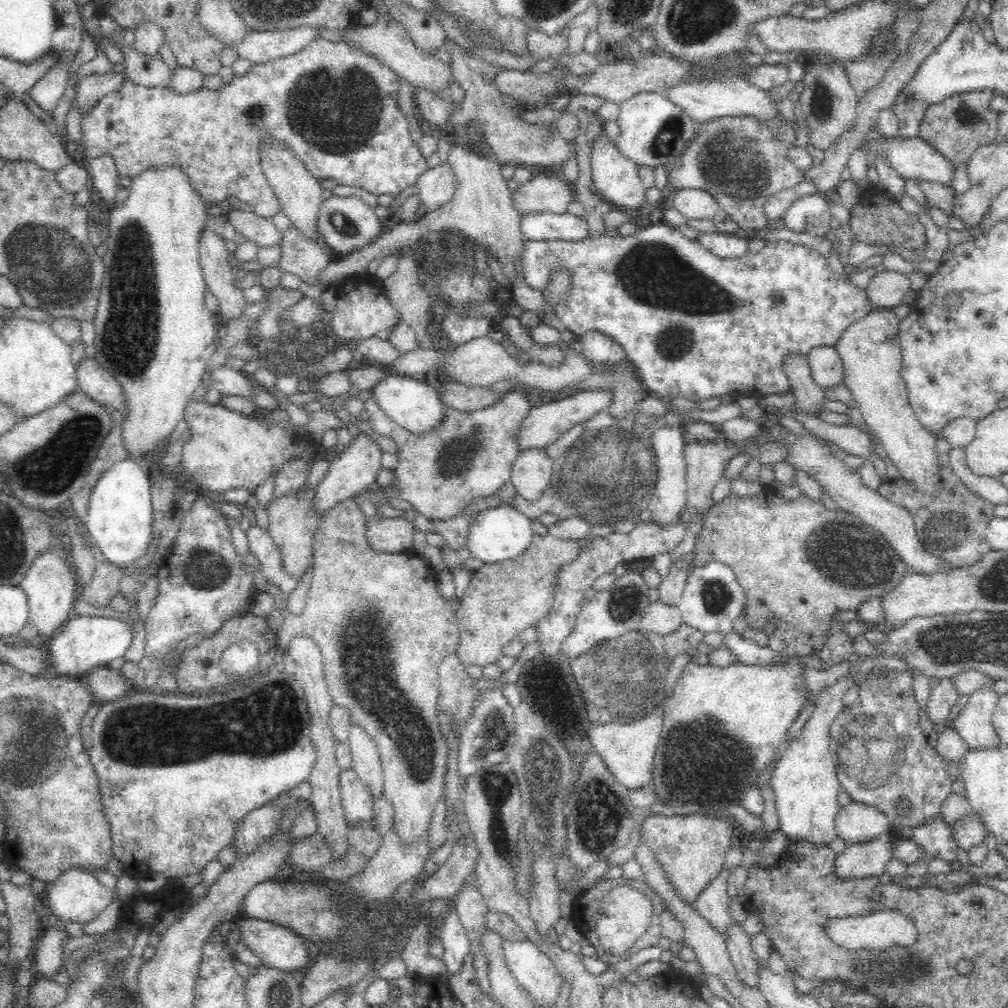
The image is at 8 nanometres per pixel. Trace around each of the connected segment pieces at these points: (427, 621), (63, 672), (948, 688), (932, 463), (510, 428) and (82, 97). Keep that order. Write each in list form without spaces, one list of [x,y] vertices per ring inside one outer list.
[[[353,498],[343,500],[340,504],[327,510],[327,512],[321,516],[314,537],[314,556],[311,558],[312,579],[306,598],[305,609],[300,616],[290,613],[285,618],[283,629],[279,629],[277,632],[277,644],[280,651],[287,646],[287,643],[294,634],[304,634],[308,637],[312,637],[312,640],[318,645],[318,649],[320,649],[320,663],[322,663],[322,675],[324,675],[328,693],[330,693],[336,705],[351,711],[352,716],[366,729],[370,738],[375,742],[376,750],[379,754],[380,766],[382,767],[383,792],[385,792],[388,800],[395,808],[394,818],[396,826],[399,828],[400,836],[404,840],[407,840],[407,842],[410,842],[412,838],[416,838],[418,834],[422,834],[422,832],[428,828],[428,822],[430,822],[436,800],[438,800],[440,790],[442,790],[442,782],[444,782],[447,748],[440,734],[437,717],[437,702],[439,701],[440,689],[437,672],[439,664],[444,657],[458,652],[461,634],[457,615],[452,614],[448,601],[438,592],[438,582],[436,582],[436,578],[428,572],[426,564],[420,560],[420,557],[404,556],[404,554],[399,553],[376,553],[369,550],[365,538],[364,524],[366,524],[365,514],[361,511],[361,508]]]
[[[70,615],[68,620],[50,636],[39,643],[44,657],[44,670],[52,676],[76,678],[90,670],[104,669],[115,658],[124,657],[124,653],[132,643],[131,628],[122,619],[103,616]]]
[[[948,678],[942,679],[941,682],[933,686],[925,708],[928,720],[932,722],[933,726],[944,723],[948,719],[950,708],[958,702],[959,698],[959,694]]]
[[[872,308],[868,314],[864,314],[860,320],[852,322],[836,340],[834,349],[842,359],[844,386],[852,393],[852,397],[856,400],[857,408],[860,409],[869,429],[880,439],[880,444],[886,451],[887,458],[894,463],[900,479],[914,489],[918,489],[920,493],[928,495],[928,497],[937,497],[945,491],[946,481],[944,481],[944,466],[938,464],[941,455],[938,454],[937,440],[935,432],[928,431],[922,426],[920,420],[914,415],[912,408],[907,400],[907,391],[904,383],[900,379],[900,341],[896,337],[898,330],[898,322],[896,315],[891,309]]]
[[[508,392],[498,406],[470,413],[459,412],[443,403],[442,419],[422,433],[400,427],[382,413],[376,402],[366,397],[364,416],[374,431],[396,444],[396,491],[400,498],[416,513],[442,522],[466,512],[474,501],[496,495],[509,482],[512,464],[519,454],[515,437],[530,410],[529,400],[520,392]]]
[[[114,69],[104,72],[104,74],[88,74],[79,81],[72,105],[78,106],[84,111],[94,102],[98,102],[104,94],[118,90],[128,80],[126,72],[116,72]]]

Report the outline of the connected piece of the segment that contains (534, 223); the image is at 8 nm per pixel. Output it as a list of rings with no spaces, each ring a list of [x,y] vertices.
[[[546,212],[525,213],[520,216],[520,235],[524,240],[582,240],[588,237],[589,226],[584,219],[570,214]]]

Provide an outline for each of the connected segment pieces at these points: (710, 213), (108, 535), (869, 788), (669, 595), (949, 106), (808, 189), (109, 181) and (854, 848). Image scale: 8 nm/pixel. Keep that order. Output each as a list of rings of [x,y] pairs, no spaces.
[[[692,188],[677,190],[672,208],[687,220],[712,219],[719,212],[717,201],[708,191]]]
[[[126,456],[103,471],[90,488],[86,500],[86,535],[90,536],[101,553],[118,566],[140,558],[148,547],[152,533],[152,503],[150,496],[150,470],[138,459]]]
[[[894,670],[894,673],[892,673],[892,676],[890,676],[890,681],[892,681],[890,687],[892,687],[891,694],[893,694],[893,700],[890,697],[882,695],[877,696],[880,694],[878,689],[869,689],[869,682],[867,682],[868,678],[869,676],[866,675],[861,681],[859,698],[850,707],[844,707],[843,710],[838,713],[836,720],[834,720],[834,722],[831,724],[829,748],[831,749],[831,753],[836,760],[835,768],[837,772],[837,779],[839,780],[841,790],[846,792],[852,801],[864,802],[866,804],[875,806],[878,810],[881,810],[886,815],[886,818],[893,829],[916,828],[917,826],[927,823],[929,820],[934,820],[935,818],[941,817],[944,801],[946,801],[948,796],[950,796],[950,793],[953,792],[951,787],[953,778],[947,775],[947,770],[950,763],[940,758],[935,749],[933,749],[927,743],[918,725],[919,706],[915,701],[915,696],[913,694],[913,678],[906,672]]]
[[[696,548],[690,554],[682,554],[682,556],[674,558],[668,574],[662,577],[660,586],[657,588],[659,590],[659,599],[662,602],[676,605],[680,602],[688,575],[694,568],[695,555]]]
[[[982,88],[982,90],[968,90],[968,92],[956,92],[956,94],[948,94],[944,96],[940,102],[931,104],[926,109],[919,136],[928,142],[932,142],[935,147],[950,158],[952,164],[956,167],[963,163],[966,165],[968,160],[972,158],[974,151],[980,144],[986,142],[995,142],[997,133],[997,118],[999,113],[989,110],[989,102],[996,97],[996,92]]]
[[[806,181],[799,182],[792,188],[787,188],[769,196],[767,202],[763,205],[763,212],[766,215],[766,222],[768,226],[781,220],[782,216],[792,207],[794,202],[799,198],[808,194],[816,194],[816,189]]]
[[[106,155],[90,161],[87,182],[92,185],[91,190],[94,190],[100,196],[100,200],[106,205],[110,205],[111,208],[116,202],[118,176],[116,165],[110,156]]]
[[[889,833],[881,834],[868,842],[843,844],[834,852],[833,874],[843,882],[859,881],[869,877],[873,881],[885,872],[890,858],[892,840]]]

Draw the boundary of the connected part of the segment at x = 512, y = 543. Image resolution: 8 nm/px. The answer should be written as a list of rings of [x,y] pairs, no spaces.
[[[499,504],[482,510],[469,526],[467,546],[472,555],[486,564],[504,562],[518,558],[532,546],[536,534],[532,528],[533,519],[511,505]]]

